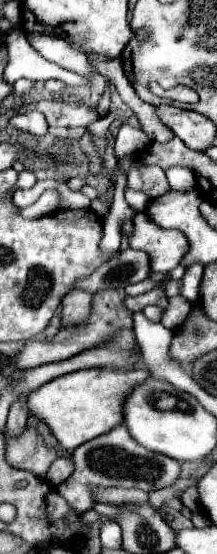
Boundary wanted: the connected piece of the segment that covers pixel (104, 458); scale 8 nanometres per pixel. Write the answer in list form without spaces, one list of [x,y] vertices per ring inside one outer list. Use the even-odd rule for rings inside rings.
[[[123,424],[113,428],[109,434],[105,432],[103,436],[97,436],[79,448],[73,450],[73,460],[75,460],[75,472],[57,488],[57,492],[71,504],[71,508],[77,514],[85,514],[87,510],[93,508],[93,496],[91,488],[95,486],[123,486],[123,488],[141,488],[145,492],[159,490],[165,486],[171,486],[177,476],[179,476],[179,462],[163,456],[149,452],[147,448],[139,446],[127,432]]]

